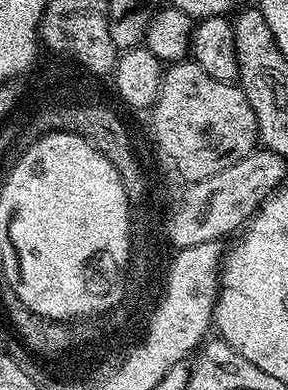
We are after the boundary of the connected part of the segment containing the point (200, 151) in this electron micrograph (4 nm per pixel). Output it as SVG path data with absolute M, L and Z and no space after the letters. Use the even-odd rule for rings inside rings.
M193 59L176 61L164 68L163 82L149 116L149 129L159 134L159 141L176 164L174 172L186 181L217 175L257 149L257 119L243 90L238 84L205 75Z

